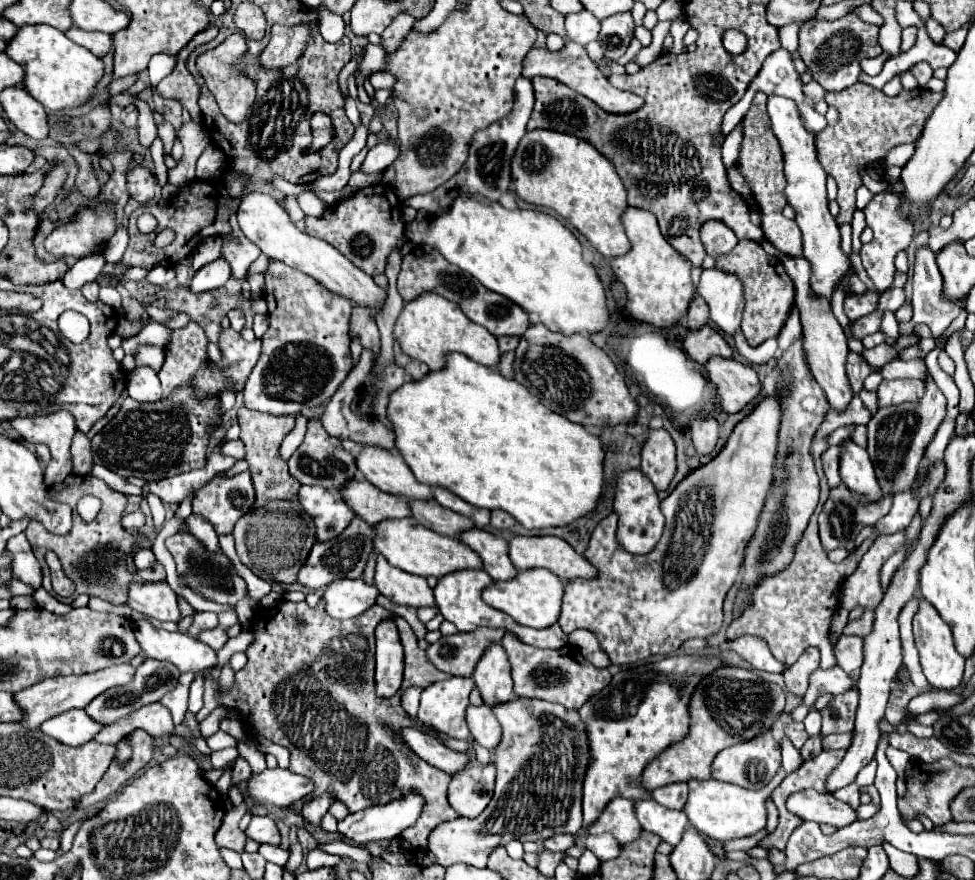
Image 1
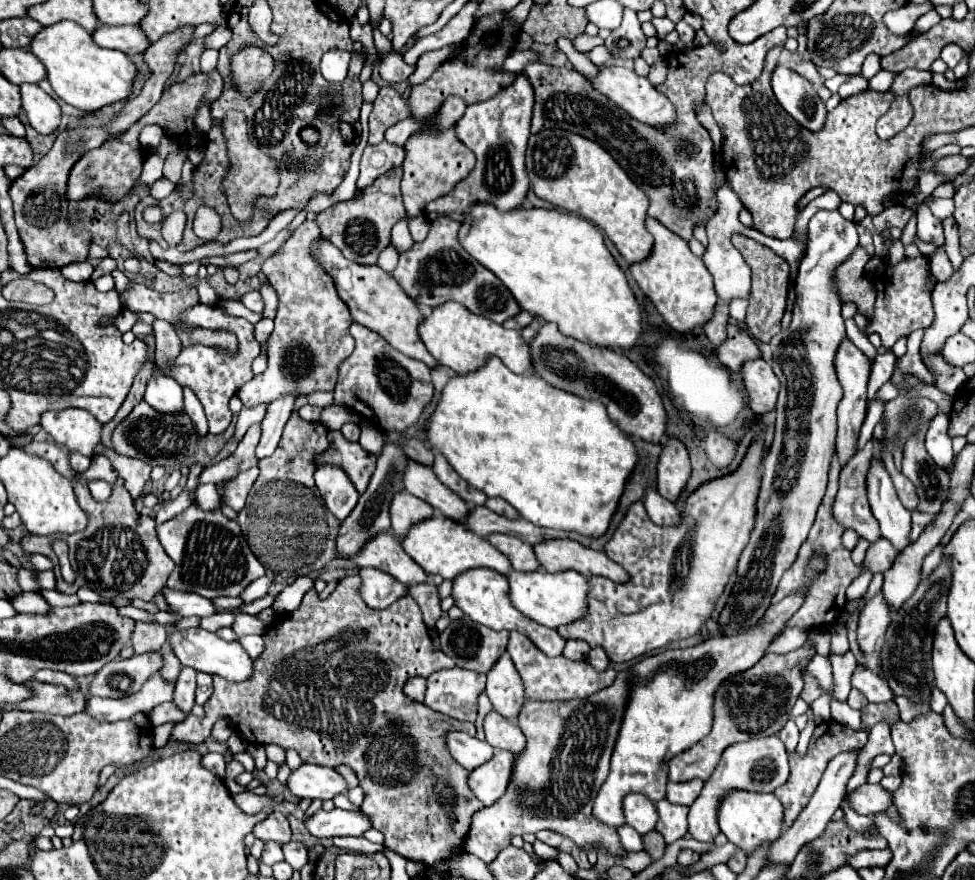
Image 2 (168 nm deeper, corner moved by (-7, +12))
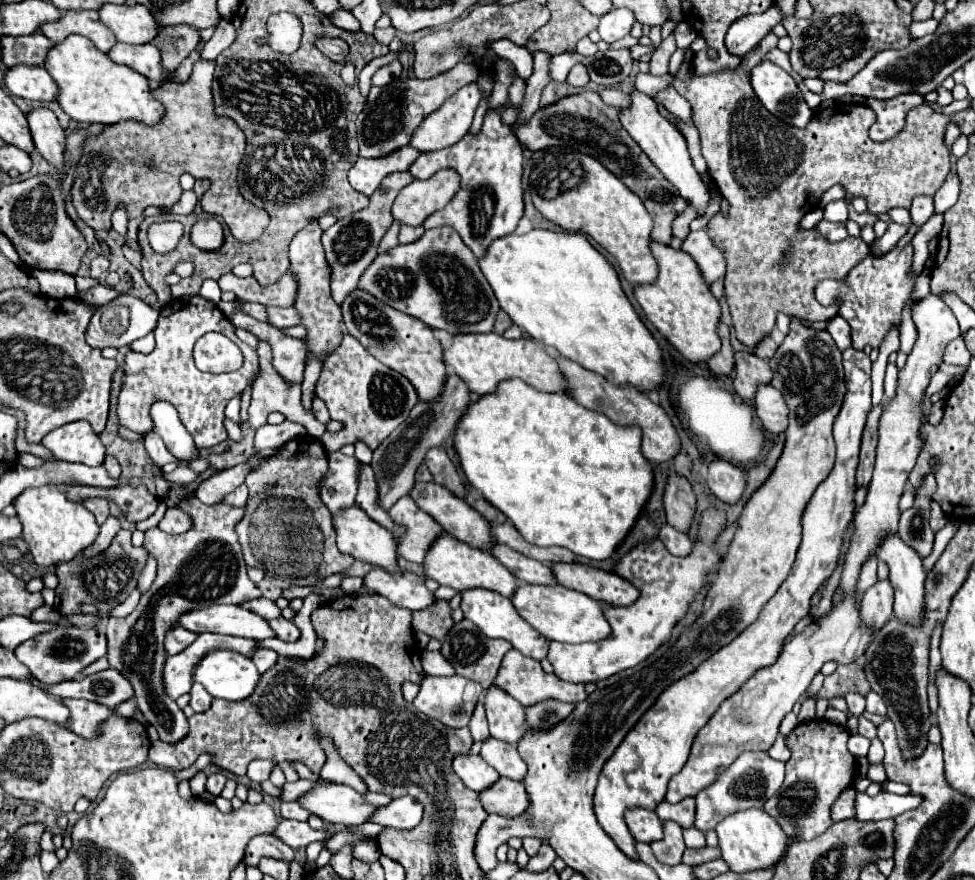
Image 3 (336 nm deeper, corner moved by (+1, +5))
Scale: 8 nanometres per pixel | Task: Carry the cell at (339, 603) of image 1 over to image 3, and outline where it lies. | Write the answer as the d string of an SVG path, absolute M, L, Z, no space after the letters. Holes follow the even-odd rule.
M373 567L363 577L363 585L373 593L387 597L393 605L405 607L411 611L427 609L435 601L433 593L429 593L425 587L425 579L413 573L391 575L379 567Z

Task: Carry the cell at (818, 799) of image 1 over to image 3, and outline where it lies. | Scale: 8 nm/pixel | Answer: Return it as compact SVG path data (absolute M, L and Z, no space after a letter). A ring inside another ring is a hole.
M881 791L875 797L867 793L857 793L855 797L855 819L857 821L879 821L879 819L893 819L909 809L915 809L921 803L917 795L893 795Z

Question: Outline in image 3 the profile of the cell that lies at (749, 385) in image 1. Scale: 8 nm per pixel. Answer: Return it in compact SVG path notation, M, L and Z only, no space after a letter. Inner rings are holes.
M759 385L755 393L755 413L769 433L783 433L787 427L787 405L781 393L771 385Z

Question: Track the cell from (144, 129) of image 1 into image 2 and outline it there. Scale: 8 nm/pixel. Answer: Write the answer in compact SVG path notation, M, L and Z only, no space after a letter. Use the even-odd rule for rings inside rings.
M145 126L145 128L141 130L139 140L141 140L141 144L143 144L145 148L155 148L155 146L159 146L161 136L163 136L163 130L161 130L159 126Z

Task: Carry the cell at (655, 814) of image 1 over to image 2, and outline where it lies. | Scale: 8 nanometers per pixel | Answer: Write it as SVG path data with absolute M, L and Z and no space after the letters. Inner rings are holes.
M661 800L655 804L659 812L657 832L665 838L665 844L673 844L675 840L687 834L687 806L671 804L669 800Z

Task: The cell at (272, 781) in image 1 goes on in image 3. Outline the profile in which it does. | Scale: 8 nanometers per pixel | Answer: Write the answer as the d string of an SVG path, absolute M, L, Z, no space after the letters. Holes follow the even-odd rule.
M321 779L297 801L301 807L319 815L321 819L341 825L363 823L373 813L373 805L365 803L363 795L359 795L355 789L337 783L323 783Z

